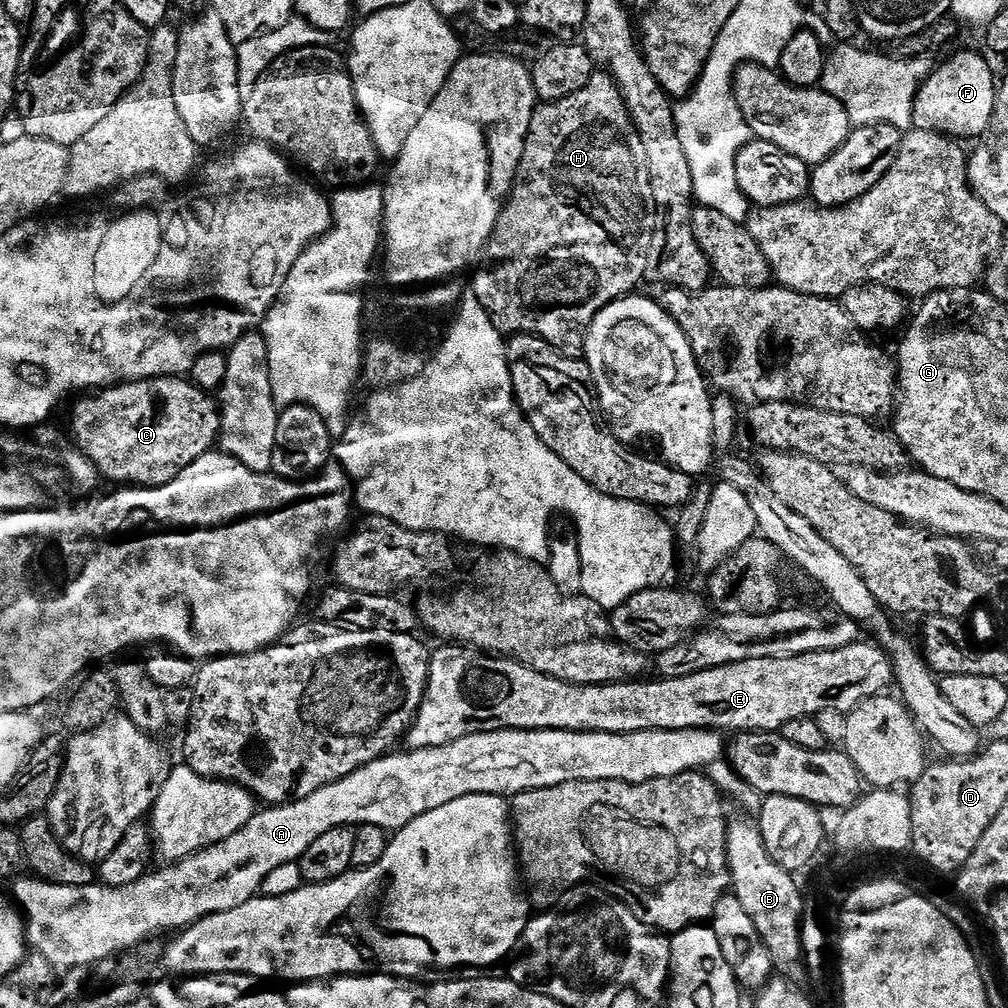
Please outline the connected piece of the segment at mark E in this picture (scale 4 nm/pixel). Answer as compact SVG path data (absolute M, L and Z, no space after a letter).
M455 642L445 643L440 646L437 652L433 651L428 665L428 688L424 692L424 701L420 707L420 712L416 716L415 722L408 729L406 744L409 749L417 748L437 748L443 744L454 742L463 736L469 736L475 732L500 732L504 728L517 728L533 732L534 730L546 730L547 728L557 728L567 732L641 732L651 728L661 728L663 732L679 732L682 728L695 728L697 730L721 730L720 728L736 728L735 730L751 730L754 732L775 732L783 729L783 726L790 718L802 718L803 716L815 717L816 712L828 712L831 708L837 708L840 714L847 713L856 707L861 700L869 696L879 696L885 691L884 688L893 683L892 664L883 648L875 643L864 644L857 642L839 648L838 650L826 650L825 652L802 652L797 656L789 654L775 654L776 656L752 656L749 660L745 658L732 658L728 663L720 664L717 668L701 668L699 670L688 670L683 674L672 674L669 680L648 680L645 684L640 682L621 682L618 684L571 684L565 680L559 680L553 676L542 674L533 668L527 668L525 664L518 660L513 660L511 656L497 656L491 652L483 652L481 648L465 646Z

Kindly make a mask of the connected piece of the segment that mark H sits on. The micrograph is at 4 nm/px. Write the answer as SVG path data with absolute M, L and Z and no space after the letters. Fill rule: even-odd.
M593 74L584 81L583 84L579 85L575 90L569 91L567 94L544 103L541 103L537 107L536 111L532 113L532 121L528 127L528 133L524 139L524 149L522 150L522 156L520 158L520 165L516 170L516 178L512 181L512 190L508 194L507 201L503 208L500 209L500 217L498 222L494 226L492 231L492 238L484 245L482 249L482 257L484 256L484 265L476 272L476 277L470 282L470 288L476 292L478 300L482 302L482 306L488 312L489 318L494 322L494 326L501 334L527 334L530 336L538 336L541 340L544 340L547 344L551 344L553 348L563 349L564 344L572 344L581 339L585 335L586 329L589 324L592 323L592 319L596 316L596 313L600 311L601 308L606 307L606 305L611 302L611 300L619 300L621 296L627 296L629 294L635 293L637 291L636 283L639 282L640 278L643 276L644 272L646 274L647 267L647 257L646 248L640 245L640 235L644 232L644 219L647 218L648 212L650 216L650 208L644 205L644 196L646 200L646 189L648 188L648 168L644 165L644 151L640 145L640 135L636 132L635 126L632 125L632 119L628 113L628 107L624 104L624 96L620 93L620 85L612 79L611 75L604 74L604 76L599 76L599 74Z

